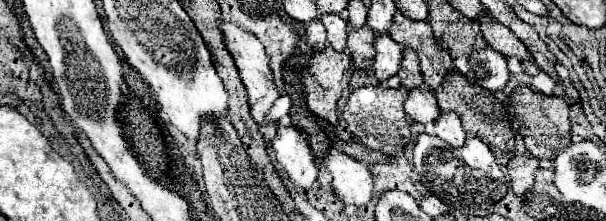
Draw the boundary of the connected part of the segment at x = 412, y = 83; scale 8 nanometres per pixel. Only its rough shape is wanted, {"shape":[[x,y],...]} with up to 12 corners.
{"shape":[[410,48],[402,52],[398,76],[402,86],[420,86],[422,72],[418,54]]}

